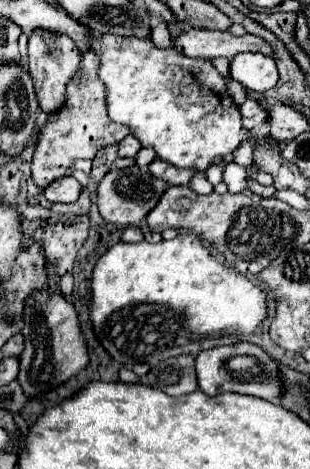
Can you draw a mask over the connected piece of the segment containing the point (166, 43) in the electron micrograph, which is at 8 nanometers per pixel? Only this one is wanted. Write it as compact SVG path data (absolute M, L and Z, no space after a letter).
M157 20L153 22L153 42L157 48L173 48L173 38L169 34L169 30L165 28L165 24L159 24Z

